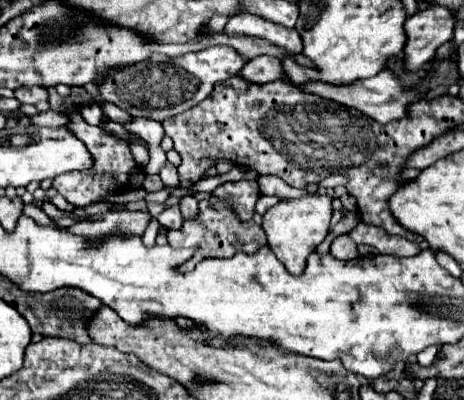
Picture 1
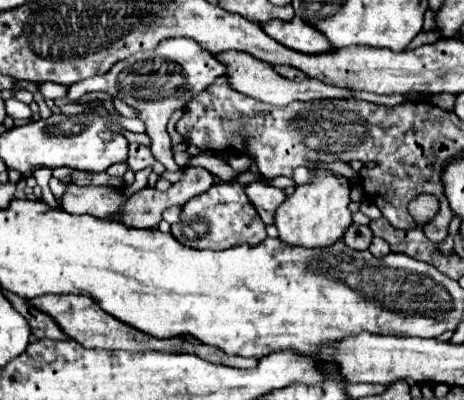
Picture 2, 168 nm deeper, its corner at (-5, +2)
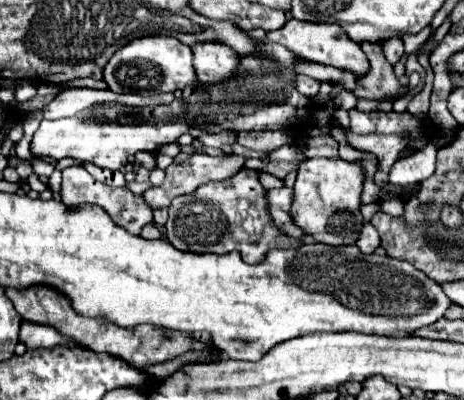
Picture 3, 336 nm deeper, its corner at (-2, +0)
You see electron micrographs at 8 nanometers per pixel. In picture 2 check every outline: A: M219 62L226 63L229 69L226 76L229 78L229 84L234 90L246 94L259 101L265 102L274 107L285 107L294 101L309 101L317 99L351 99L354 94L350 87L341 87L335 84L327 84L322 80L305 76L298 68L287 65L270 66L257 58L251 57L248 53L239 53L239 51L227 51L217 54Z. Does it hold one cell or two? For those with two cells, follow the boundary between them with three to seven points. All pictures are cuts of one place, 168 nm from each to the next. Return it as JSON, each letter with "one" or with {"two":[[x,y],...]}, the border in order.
{"A":{"two":[[272,68],[288,79],[306,77]]}}

